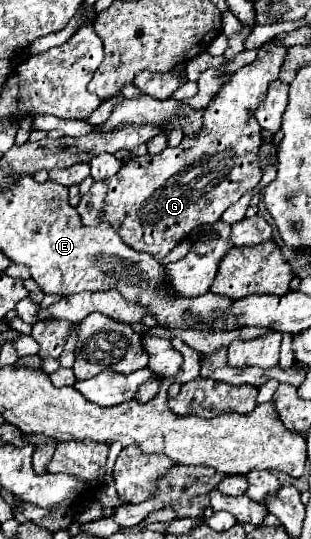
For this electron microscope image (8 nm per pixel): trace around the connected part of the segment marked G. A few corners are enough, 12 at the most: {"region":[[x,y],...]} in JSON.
{"region":[[287,48],[237,70],[197,138],[81,196],[88,226],[165,258],[261,180],[249,118]]}

